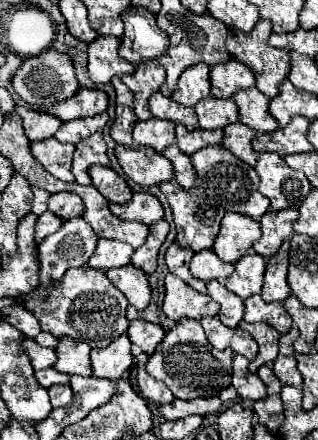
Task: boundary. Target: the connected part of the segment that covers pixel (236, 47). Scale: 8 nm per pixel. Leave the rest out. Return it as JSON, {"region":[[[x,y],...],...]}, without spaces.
{"region":[[[258,20],[258,24],[252,28],[252,32],[240,32],[236,28],[228,30],[228,38],[226,38],[226,50],[230,52],[232,58],[248,64],[256,76],[256,88],[266,94],[268,98],[272,98],[278,92],[280,82],[288,76],[288,66],[290,66],[290,56],[286,50],[278,50],[272,48],[268,44],[268,36],[272,34],[272,24],[268,20]]]}

